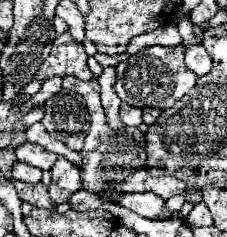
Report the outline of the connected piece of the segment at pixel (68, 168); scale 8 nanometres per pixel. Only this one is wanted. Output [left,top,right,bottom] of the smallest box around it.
[48,157,80,205]

